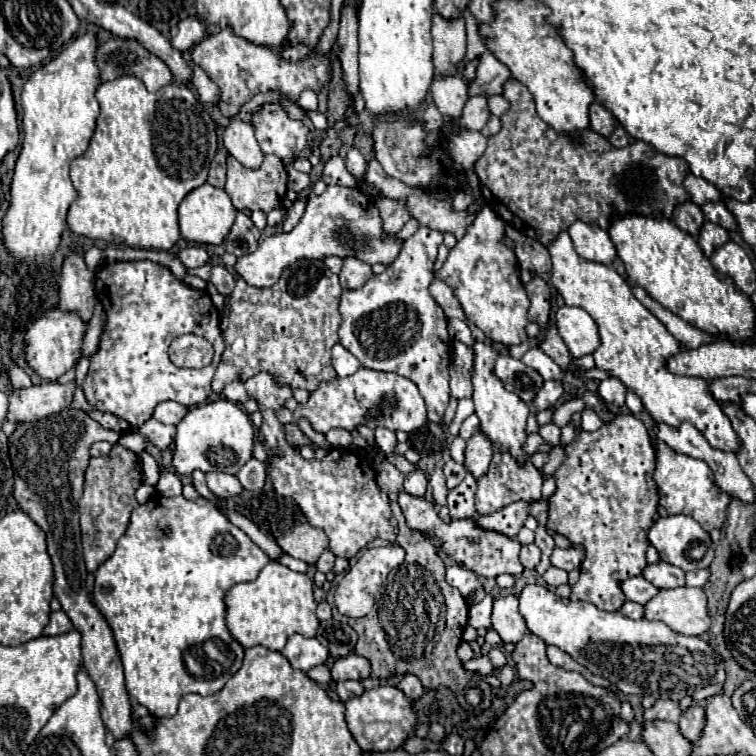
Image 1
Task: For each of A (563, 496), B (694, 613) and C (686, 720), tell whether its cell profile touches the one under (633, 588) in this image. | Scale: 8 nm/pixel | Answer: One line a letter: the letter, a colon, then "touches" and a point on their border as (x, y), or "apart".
A: touches (626, 580)
B: touches (652, 598)
C: apart

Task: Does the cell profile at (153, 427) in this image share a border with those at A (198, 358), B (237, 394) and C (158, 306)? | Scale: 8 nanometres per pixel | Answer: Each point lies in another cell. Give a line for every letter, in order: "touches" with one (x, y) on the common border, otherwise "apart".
A: apart
B: apart
C: touches (143, 423)

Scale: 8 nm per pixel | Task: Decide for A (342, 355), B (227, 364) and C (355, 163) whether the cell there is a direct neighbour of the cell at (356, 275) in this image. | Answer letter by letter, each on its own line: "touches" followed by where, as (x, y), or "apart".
A: apart
B: touches (339, 282)
C: apart

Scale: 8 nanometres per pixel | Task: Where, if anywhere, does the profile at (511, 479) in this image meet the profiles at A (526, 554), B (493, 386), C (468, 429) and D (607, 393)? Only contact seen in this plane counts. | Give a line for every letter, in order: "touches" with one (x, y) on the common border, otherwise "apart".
A: apart
B: touches (514, 456)
C: apart
D: apart

